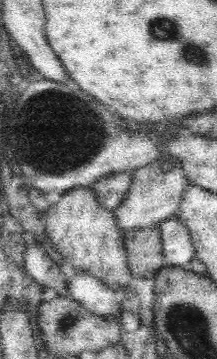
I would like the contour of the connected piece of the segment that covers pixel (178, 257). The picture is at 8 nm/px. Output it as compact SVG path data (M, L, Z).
M171 215L157 225L162 246L162 266L186 268L194 259L194 248L187 228L179 222L179 218Z

